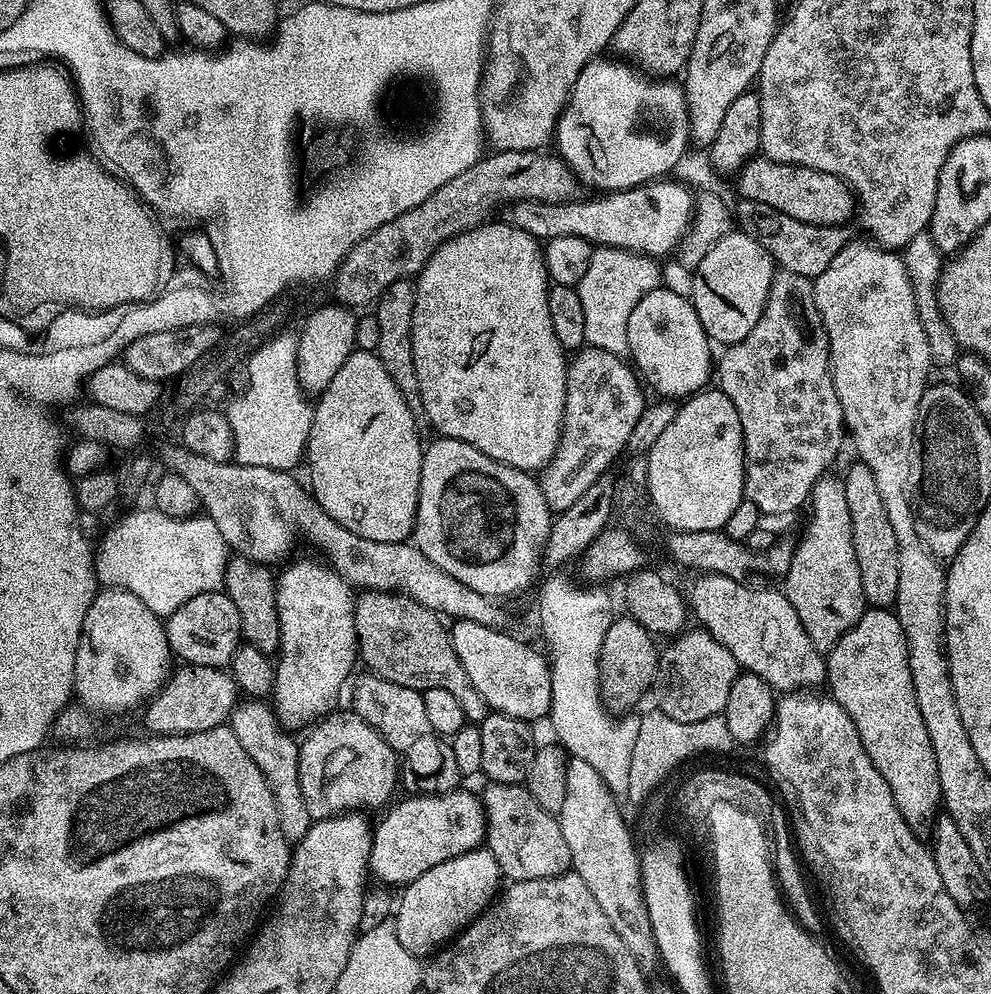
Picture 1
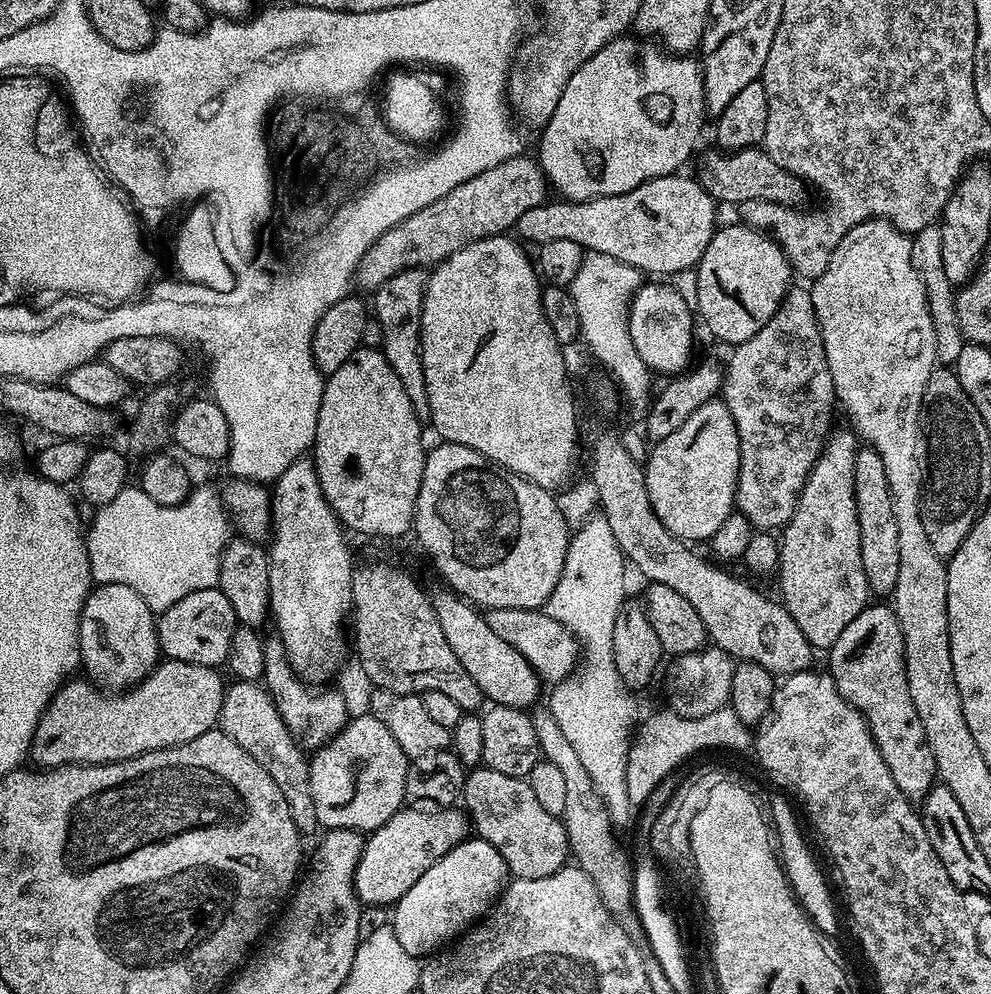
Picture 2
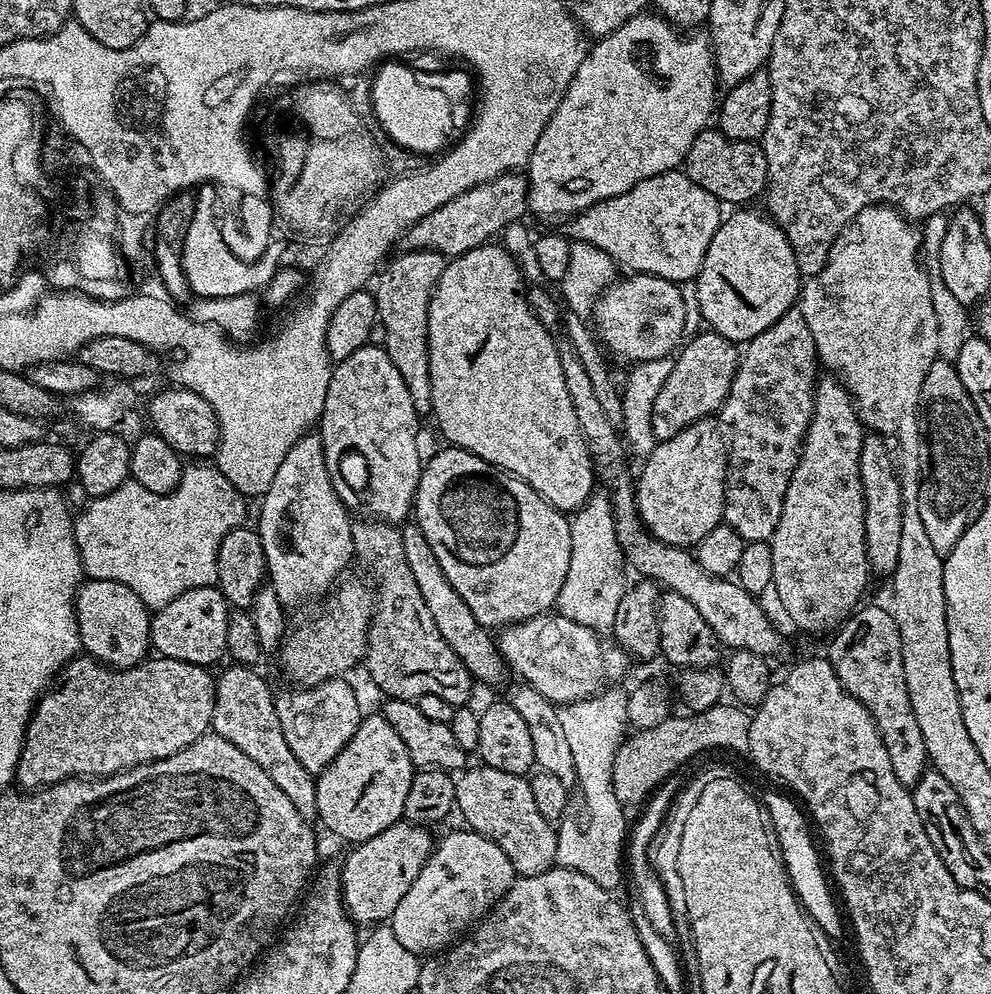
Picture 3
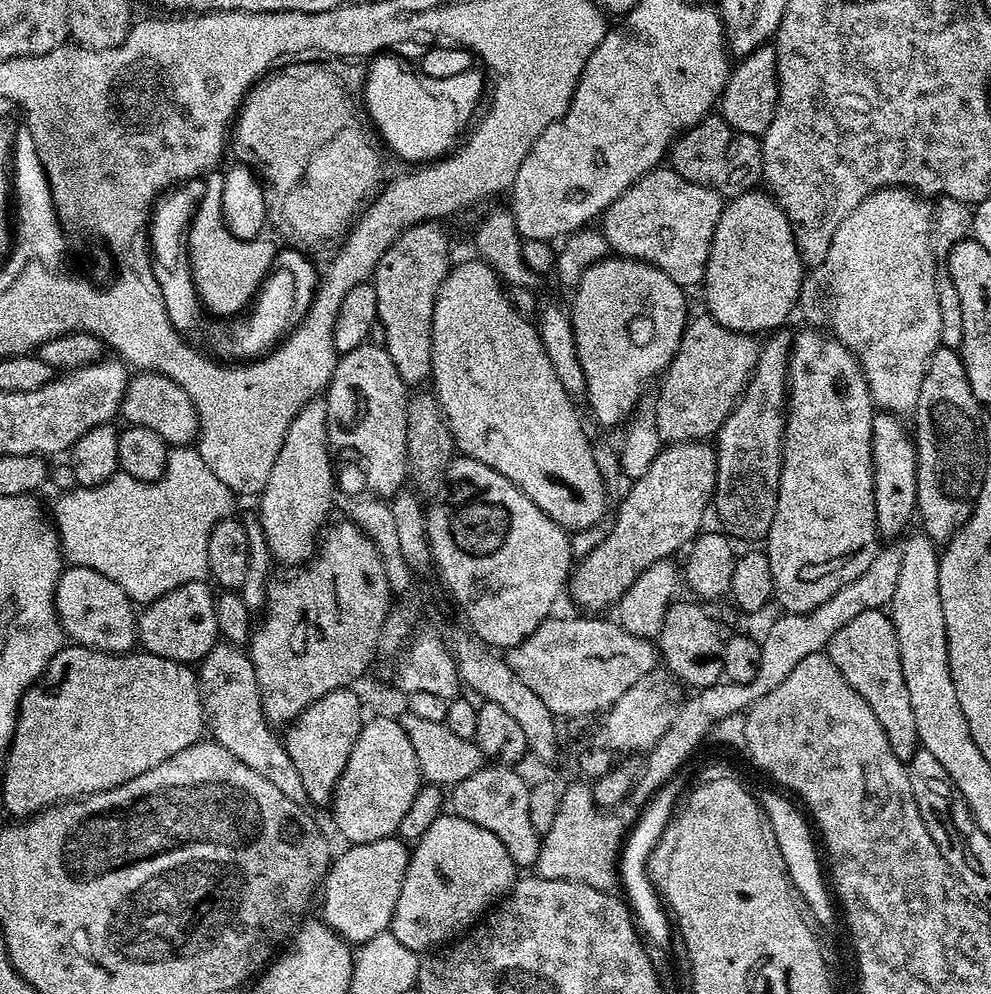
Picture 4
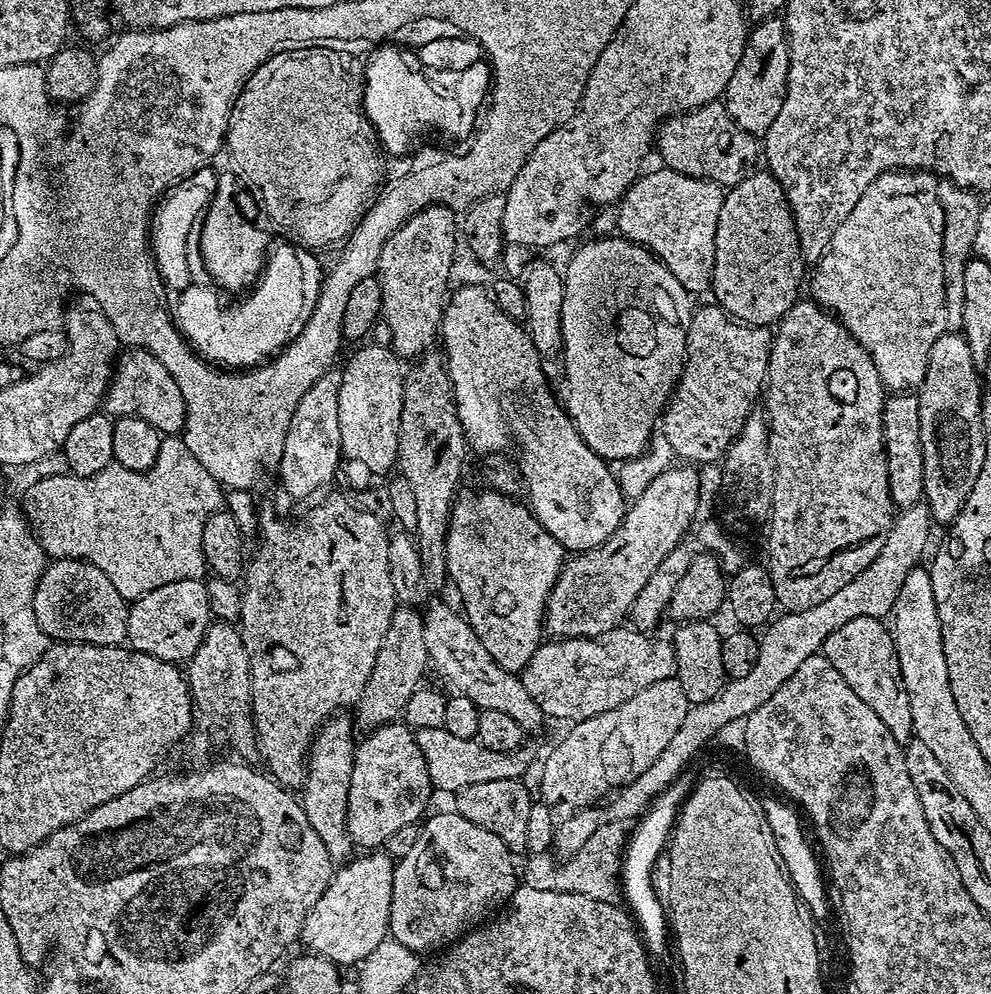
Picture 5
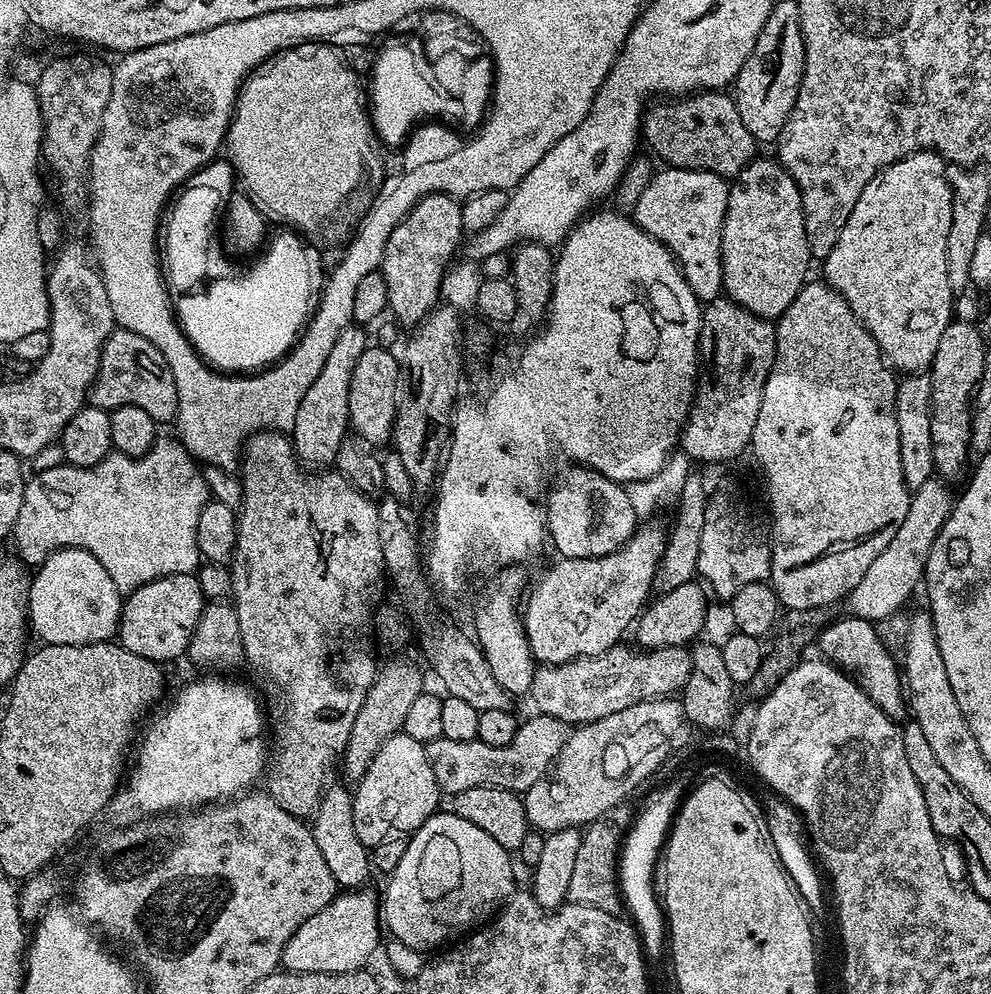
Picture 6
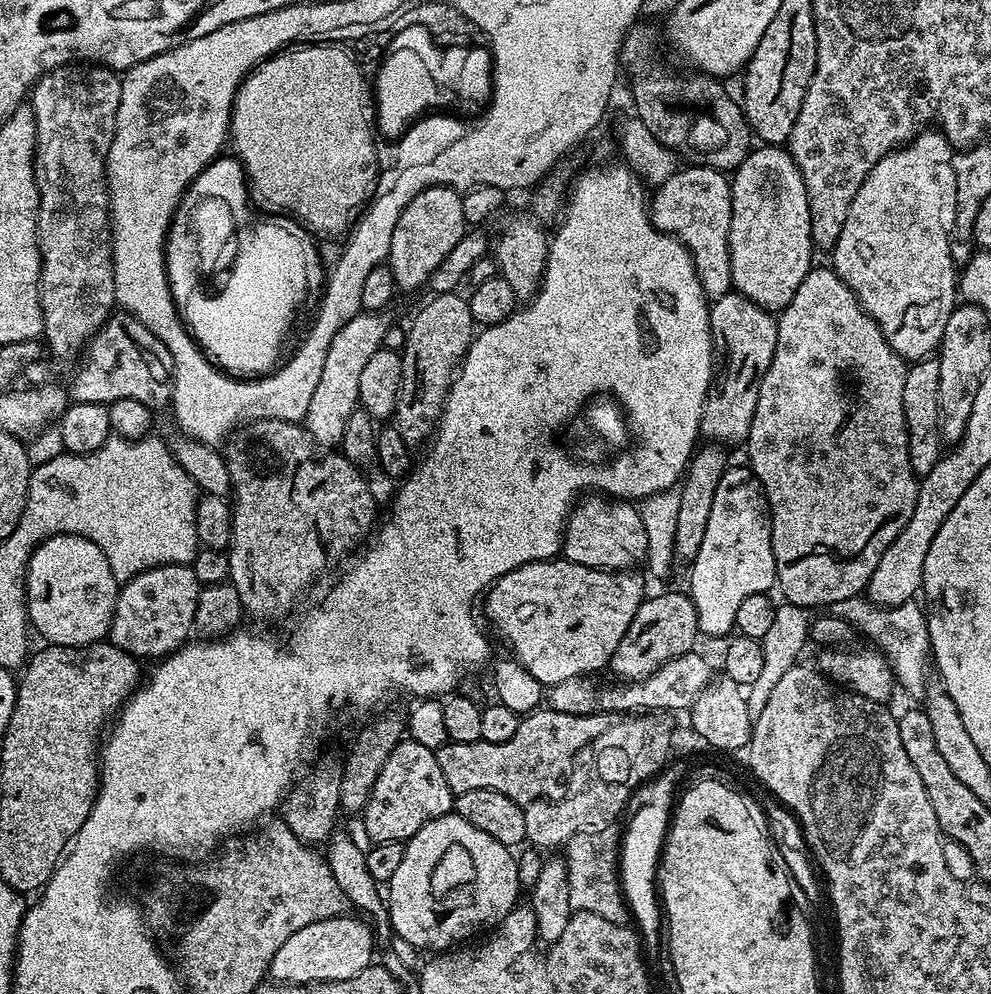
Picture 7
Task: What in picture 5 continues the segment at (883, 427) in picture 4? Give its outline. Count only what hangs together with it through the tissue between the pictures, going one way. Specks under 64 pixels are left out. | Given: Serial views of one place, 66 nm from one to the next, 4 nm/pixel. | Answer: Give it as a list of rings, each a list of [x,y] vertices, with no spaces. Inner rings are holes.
[[[898,392],[889,395],[884,401],[882,426],[884,449],[888,455],[888,481],[892,503],[900,510],[921,503],[924,499],[924,462],[919,406],[920,397],[912,392]]]

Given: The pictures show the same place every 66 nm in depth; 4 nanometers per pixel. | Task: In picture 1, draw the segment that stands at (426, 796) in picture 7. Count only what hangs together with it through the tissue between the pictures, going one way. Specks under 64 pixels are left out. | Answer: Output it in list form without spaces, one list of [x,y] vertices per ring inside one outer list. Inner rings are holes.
[[[342,711],[346,712],[329,712],[305,740],[299,741],[298,782],[313,821],[363,809],[367,800],[370,807],[383,809],[396,788],[398,753],[355,711]]]

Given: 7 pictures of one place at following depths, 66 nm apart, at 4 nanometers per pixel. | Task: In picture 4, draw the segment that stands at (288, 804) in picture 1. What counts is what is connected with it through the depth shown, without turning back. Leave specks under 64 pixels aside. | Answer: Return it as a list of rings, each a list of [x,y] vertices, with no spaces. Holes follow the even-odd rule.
[[[218,642],[199,661],[198,679],[204,699],[206,728],[211,739],[226,746],[226,750],[230,750],[230,754],[234,754],[238,762],[246,762],[250,770],[258,770],[262,778],[274,782],[274,786],[278,786],[278,790],[282,790],[286,798],[290,798],[295,804],[307,805],[309,799],[301,775],[290,760],[283,739],[279,735],[276,737],[277,729],[269,724],[264,713],[262,694],[258,678],[254,674],[251,655],[243,647]]]

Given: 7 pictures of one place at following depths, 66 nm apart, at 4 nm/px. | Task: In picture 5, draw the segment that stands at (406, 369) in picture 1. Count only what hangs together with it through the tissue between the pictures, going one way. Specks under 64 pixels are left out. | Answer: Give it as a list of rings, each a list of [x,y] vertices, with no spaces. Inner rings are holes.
[[[431,204],[430,207],[423,208],[423,210],[421,210],[421,212],[411,216],[410,219],[407,220],[407,222],[405,224],[403,224],[402,226],[398,226],[398,230],[394,230],[394,234],[390,234],[390,238],[386,238],[386,242],[382,246],[382,254],[378,258],[378,267],[376,268],[376,274],[375,274],[376,281],[379,282],[380,285],[382,286],[382,310],[380,311],[380,314],[381,314],[381,317],[387,322],[387,324],[390,325],[390,338],[392,339],[392,343],[391,343],[390,347],[391,347],[392,351],[395,352],[396,355],[400,357],[401,361],[404,361],[404,362],[415,361],[417,358],[423,356],[425,353],[427,353],[429,351],[429,349],[431,349],[433,347],[433,346],[431,346],[431,344],[434,343],[435,340],[437,343],[438,333],[440,330],[440,319],[442,317],[444,317],[444,305],[450,295],[450,287],[448,288],[448,279],[450,279],[452,276],[452,263],[454,263],[456,260],[456,238],[457,238],[457,242],[458,242],[458,216],[457,216],[457,218],[456,218],[456,216],[457,216],[457,213],[455,211],[453,211],[453,209],[450,209],[447,206],[445,206],[444,204]]]

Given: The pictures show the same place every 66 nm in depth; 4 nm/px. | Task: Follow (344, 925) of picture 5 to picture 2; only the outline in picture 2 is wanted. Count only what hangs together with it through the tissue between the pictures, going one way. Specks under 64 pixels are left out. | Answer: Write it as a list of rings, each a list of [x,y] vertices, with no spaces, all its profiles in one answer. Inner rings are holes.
[[[407,806],[401,808],[394,814],[394,818],[390,818],[390,822],[375,829],[365,839],[364,849],[354,874],[356,896],[361,905],[388,904],[388,906],[394,906],[397,904],[402,898],[402,894],[406,894],[406,890],[410,890],[410,886],[414,886],[414,882],[418,882],[418,878],[422,878],[422,874],[426,874],[426,870],[430,866],[434,866],[434,862],[438,862],[438,858],[452,852],[454,846],[460,844],[467,837],[464,836],[467,832],[470,832],[470,821],[459,807],[442,808],[437,812],[423,812]]]

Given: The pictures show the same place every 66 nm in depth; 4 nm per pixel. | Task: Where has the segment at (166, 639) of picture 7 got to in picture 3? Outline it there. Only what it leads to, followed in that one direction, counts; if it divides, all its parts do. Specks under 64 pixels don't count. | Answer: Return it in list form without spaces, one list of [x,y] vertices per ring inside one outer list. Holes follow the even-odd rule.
[[[195,588],[186,590],[186,594],[178,594],[174,602],[159,609],[151,617],[152,634],[150,644],[157,648],[160,656],[169,656],[182,662],[212,666],[215,660],[225,659],[227,653],[226,628],[230,613],[230,605],[224,599],[220,589]]]

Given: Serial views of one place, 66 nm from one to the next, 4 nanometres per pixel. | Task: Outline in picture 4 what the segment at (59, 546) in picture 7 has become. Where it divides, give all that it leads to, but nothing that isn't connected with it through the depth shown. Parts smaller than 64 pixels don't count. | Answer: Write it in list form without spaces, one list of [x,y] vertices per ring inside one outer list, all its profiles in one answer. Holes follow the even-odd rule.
[[[65,567],[56,583],[56,615],[64,627],[67,639],[100,652],[131,652],[138,644],[138,612],[134,601],[98,570]]]

